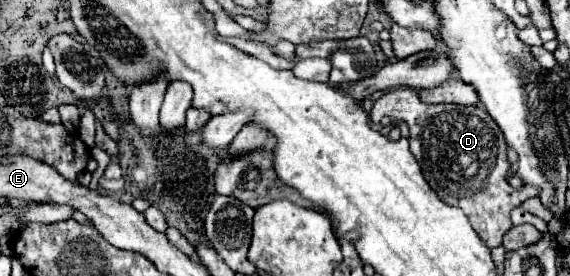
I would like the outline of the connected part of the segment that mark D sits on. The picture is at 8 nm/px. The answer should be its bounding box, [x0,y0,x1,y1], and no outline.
[372,88,540,248]

